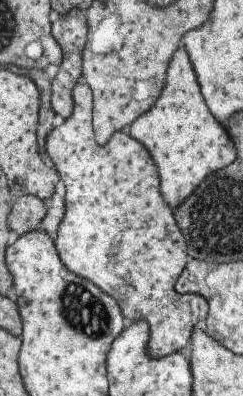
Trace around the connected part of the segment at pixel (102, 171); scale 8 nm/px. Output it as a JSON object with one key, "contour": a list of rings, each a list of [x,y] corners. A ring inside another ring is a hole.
{"contour":[[[86,84],[74,85],[71,90],[71,99],[73,102],[72,114],[59,124],[58,127],[54,127],[46,137],[45,140],[45,152],[48,158],[54,164],[55,171],[64,184],[64,196],[65,196],[65,212],[58,223],[56,236],[53,243],[56,252],[59,256],[60,262],[64,264],[64,268],[80,276],[80,278],[86,278],[90,280],[92,284],[96,284],[102,292],[106,292],[110,298],[114,298],[114,302],[118,305],[121,317],[126,316],[127,323],[136,322],[137,320],[144,320],[149,328],[149,337],[146,340],[146,352],[148,352],[148,358],[160,358],[167,354],[178,352],[180,348],[183,348],[190,342],[190,334],[196,326],[201,326],[208,314],[208,304],[206,299],[196,293],[177,293],[175,290],[176,279],[180,276],[184,265],[187,263],[186,245],[174,218],[172,218],[172,210],[168,208],[168,204],[160,198],[160,192],[158,192],[158,176],[156,176],[156,168],[152,164],[152,158],[148,156],[148,152],[144,150],[144,146],[140,146],[140,142],[132,140],[128,134],[124,132],[116,132],[112,134],[112,138],[104,144],[104,146],[97,145],[93,140],[93,130],[91,125],[90,116],[90,104],[92,104],[92,98],[90,98],[90,90]]]}

